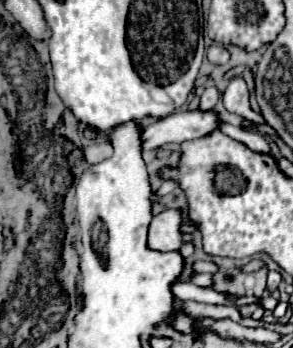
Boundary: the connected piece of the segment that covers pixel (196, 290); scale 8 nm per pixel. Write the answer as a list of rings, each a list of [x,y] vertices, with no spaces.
[[[179,281],[172,286],[172,292],[181,300],[194,300],[201,303],[212,305],[230,306],[235,304],[237,307],[243,305],[243,299],[231,301],[226,294],[216,292],[210,288],[199,287],[191,282]]]

